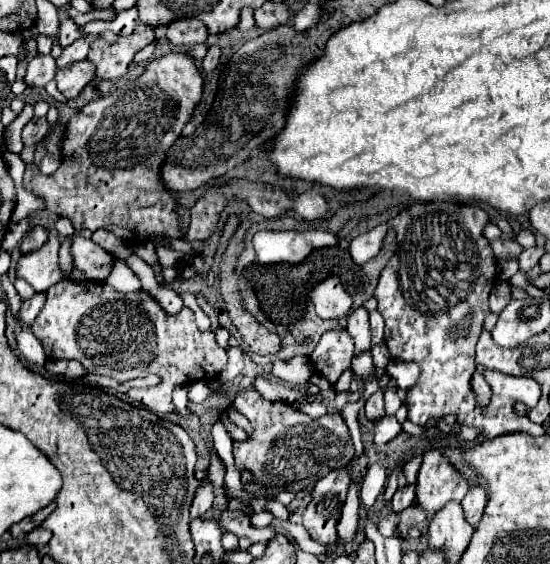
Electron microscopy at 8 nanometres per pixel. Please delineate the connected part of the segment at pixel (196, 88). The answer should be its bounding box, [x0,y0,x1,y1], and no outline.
[23,53,203,241]

